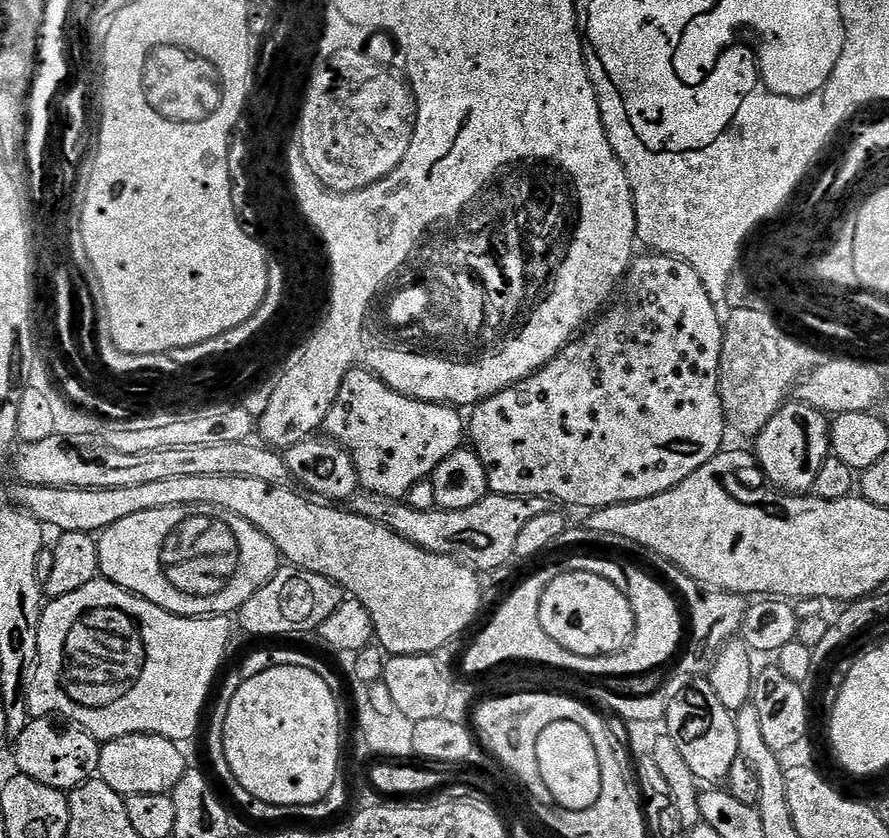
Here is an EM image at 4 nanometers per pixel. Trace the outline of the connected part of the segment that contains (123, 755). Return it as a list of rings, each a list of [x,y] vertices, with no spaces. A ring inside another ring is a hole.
[[[123,736],[117,740],[109,740],[100,749],[99,779],[104,780],[106,786],[110,786],[110,790],[125,798],[134,794],[171,793],[186,771],[186,763],[184,764],[180,748],[181,745],[177,741],[167,740],[161,736]]]

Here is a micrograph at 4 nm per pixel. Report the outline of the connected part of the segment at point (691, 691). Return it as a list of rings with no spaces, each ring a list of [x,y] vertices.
[[[693,678],[684,690],[668,700],[665,712],[666,732],[674,738],[678,750],[697,781],[727,781],[734,762],[740,759],[736,717],[722,704],[708,678]]]

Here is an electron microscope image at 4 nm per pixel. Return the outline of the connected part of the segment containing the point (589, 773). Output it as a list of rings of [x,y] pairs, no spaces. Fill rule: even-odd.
[[[559,720],[548,724],[546,730],[542,730],[542,738],[538,738],[538,770],[542,770],[542,782],[549,797],[559,807],[571,812],[586,810],[598,802],[598,744],[592,741],[592,736],[589,729],[578,726],[573,720]]]

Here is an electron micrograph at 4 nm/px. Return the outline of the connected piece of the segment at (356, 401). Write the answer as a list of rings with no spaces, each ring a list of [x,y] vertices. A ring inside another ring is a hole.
[[[357,366],[346,374],[323,431],[351,454],[364,492],[398,500],[407,497],[415,484],[429,479],[450,454],[461,451],[466,420],[456,412],[451,404],[415,400],[395,392],[371,370]]]

